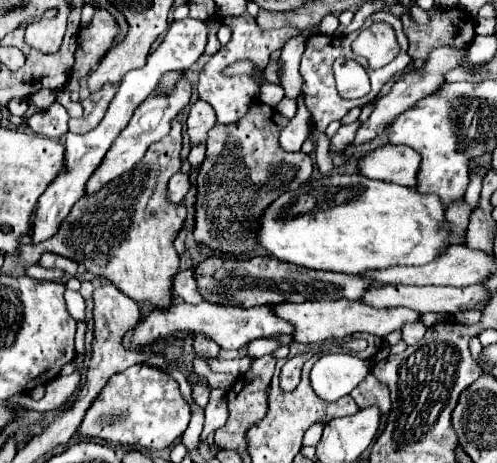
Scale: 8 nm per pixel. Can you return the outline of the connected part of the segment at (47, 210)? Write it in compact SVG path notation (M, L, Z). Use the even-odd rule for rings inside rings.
M190 17L180 21L173 21L168 27L165 41L147 57L147 65L141 67L141 69L133 69L133 71L129 71L123 77L123 81L119 85L119 91L115 93L105 117L101 119L101 123L93 131L89 131L85 135L67 133L67 141L65 141L65 173L61 173L61 177L55 177L53 183L49 183L49 189L45 189L45 193L41 195L41 201L37 203L35 223L33 223L33 243L41 243L41 241L45 241L45 239L49 239L49 237L53 237L57 233L61 221L67 217L71 207L85 195L87 179L101 165L105 153L109 151L109 147L113 145L117 135L127 127L135 107L141 101L145 101L145 97L151 95L151 91L157 87L159 79L167 71L187 69L189 63L195 63L199 59L199 55L203 53L203 47L206 46L207 40L208 27L204 21Z

